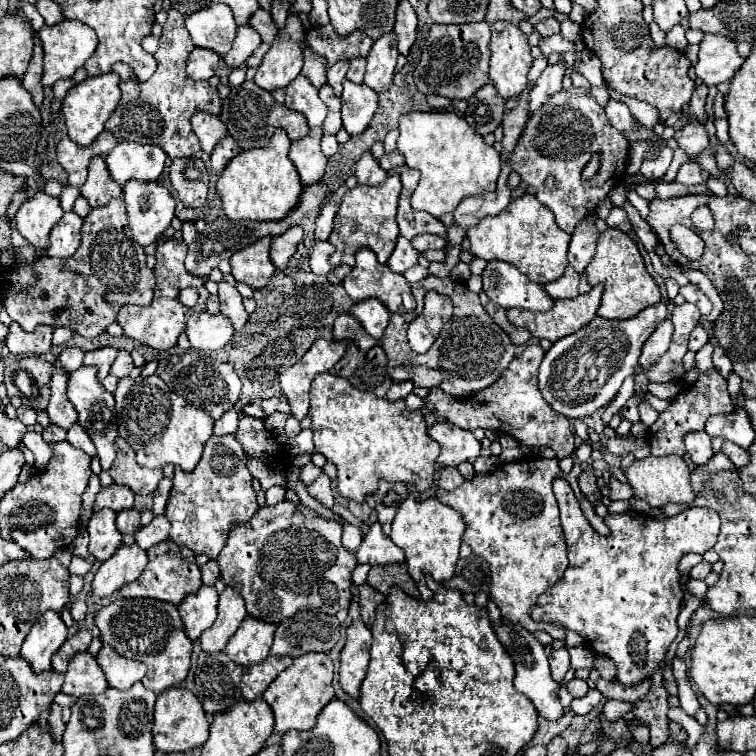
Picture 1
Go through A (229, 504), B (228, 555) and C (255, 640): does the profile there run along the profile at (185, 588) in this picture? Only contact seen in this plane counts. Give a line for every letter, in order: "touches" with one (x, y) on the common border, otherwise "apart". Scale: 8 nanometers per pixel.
A: touches (182, 546)
B: apart
C: apart

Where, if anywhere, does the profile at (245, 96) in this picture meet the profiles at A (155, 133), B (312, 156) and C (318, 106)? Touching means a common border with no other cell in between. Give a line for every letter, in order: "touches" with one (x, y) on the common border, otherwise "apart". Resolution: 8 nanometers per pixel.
A: touches (220, 107)
B: touches (302, 137)
C: touches (299, 113)

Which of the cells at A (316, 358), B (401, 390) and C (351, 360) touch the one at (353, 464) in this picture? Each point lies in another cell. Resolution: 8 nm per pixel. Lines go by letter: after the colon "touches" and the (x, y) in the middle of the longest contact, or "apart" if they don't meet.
A: touches (310, 387)
B: touches (394, 400)
C: touches (357, 387)

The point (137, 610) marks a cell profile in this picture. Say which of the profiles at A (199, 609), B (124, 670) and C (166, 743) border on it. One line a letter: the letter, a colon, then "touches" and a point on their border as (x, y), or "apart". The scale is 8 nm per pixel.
A: touches (183, 625)
B: touches (128, 658)
C: touches (169, 688)

